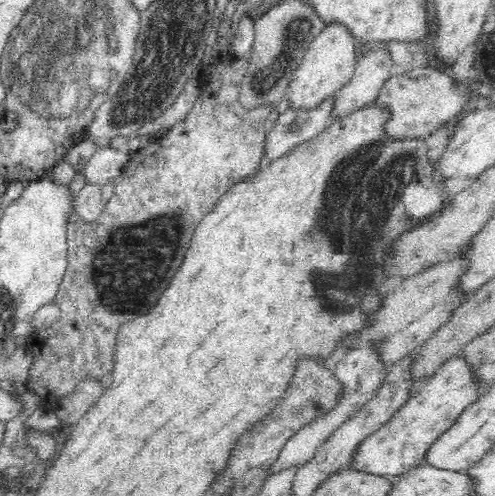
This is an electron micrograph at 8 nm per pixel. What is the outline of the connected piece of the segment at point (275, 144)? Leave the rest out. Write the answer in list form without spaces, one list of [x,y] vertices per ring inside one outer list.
[[[326,98],[320,106],[306,112],[298,113],[288,109],[271,128],[266,128],[266,145],[264,158],[268,162],[282,158],[290,150],[296,150],[300,144],[312,140],[319,132],[331,125],[331,108],[333,98]]]

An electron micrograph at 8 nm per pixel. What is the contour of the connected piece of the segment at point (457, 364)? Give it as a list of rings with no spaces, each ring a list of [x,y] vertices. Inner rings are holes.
[[[461,355],[447,360],[432,376],[415,387],[410,398],[392,414],[386,424],[360,442],[347,468],[353,472],[393,479],[422,465],[428,446],[456,422],[467,406],[476,402],[479,397],[478,385]]]

